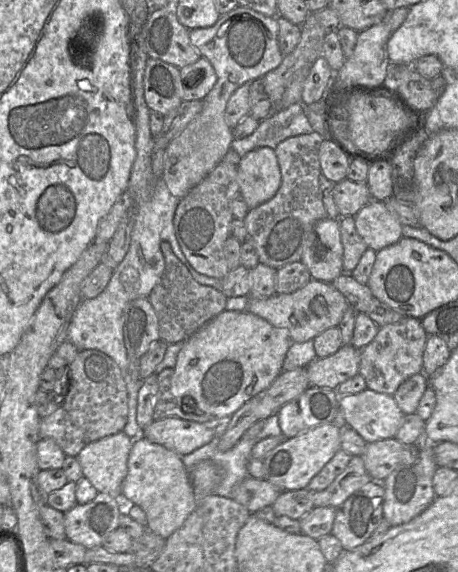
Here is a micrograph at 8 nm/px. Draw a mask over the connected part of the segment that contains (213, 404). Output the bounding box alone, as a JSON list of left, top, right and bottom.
[170,310,291,421]

